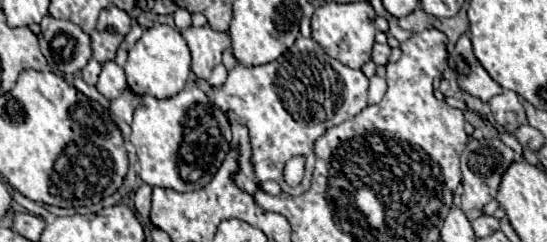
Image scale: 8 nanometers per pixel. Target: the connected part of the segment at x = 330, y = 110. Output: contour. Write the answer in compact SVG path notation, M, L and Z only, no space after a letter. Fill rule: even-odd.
M299 37L291 49L279 59L259 65L237 65L229 71L227 83L221 89L213 89L213 103L229 117L229 121L241 121L249 129L255 167L259 183L273 179L289 195L301 195L309 189L311 173L315 167L313 145L329 127L335 127L367 107L369 81L361 69L351 69L341 61L329 57L313 39ZM295 155L305 157L305 177L297 187L291 187L283 179L283 167Z

